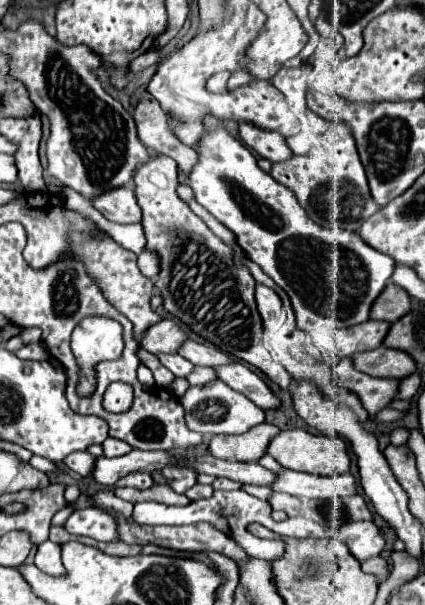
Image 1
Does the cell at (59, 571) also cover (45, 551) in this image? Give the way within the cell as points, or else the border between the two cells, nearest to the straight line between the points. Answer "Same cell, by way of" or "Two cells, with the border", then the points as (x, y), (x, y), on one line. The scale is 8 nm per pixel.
Same cell, by way of (49, 563)

